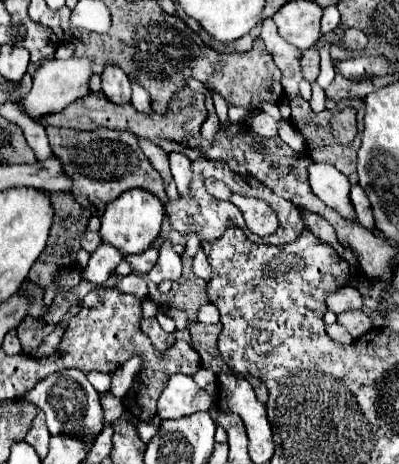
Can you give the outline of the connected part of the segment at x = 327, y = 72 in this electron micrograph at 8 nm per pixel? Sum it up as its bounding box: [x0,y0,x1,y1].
[316,44,335,89]

